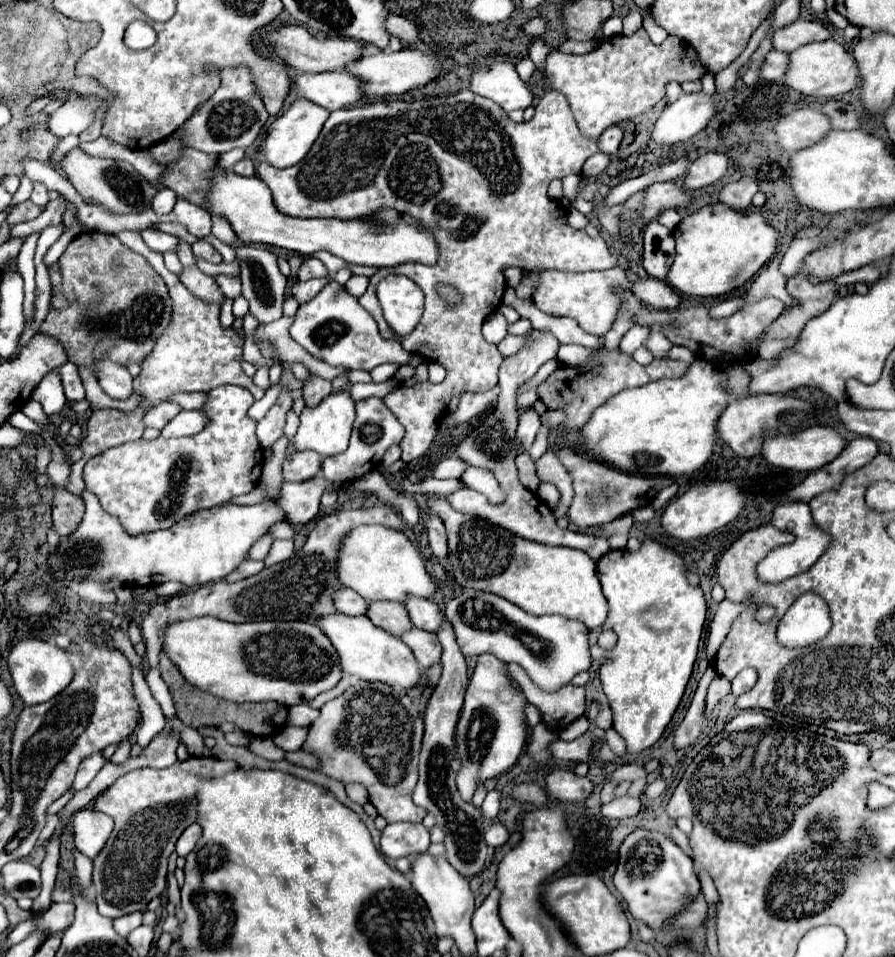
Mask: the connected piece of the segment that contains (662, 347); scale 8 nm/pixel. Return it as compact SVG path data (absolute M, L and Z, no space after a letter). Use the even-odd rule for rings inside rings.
M651 325L649 329L651 329L651 333L649 333L647 341L645 341L645 347L647 347L657 359L667 357L667 351L669 351L673 345L671 345L671 341L665 337L661 325Z

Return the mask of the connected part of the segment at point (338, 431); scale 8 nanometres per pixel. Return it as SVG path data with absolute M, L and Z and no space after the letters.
M337 391L325 397L315 409L303 409L301 413L301 425L295 435L295 447L299 451L317 451L323 457L331 457L337 453L343 453L349 445L351 427L355 421L355 401L351 399L349 391Z

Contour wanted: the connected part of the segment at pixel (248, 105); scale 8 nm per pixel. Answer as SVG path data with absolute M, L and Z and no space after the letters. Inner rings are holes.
M235 67L221 73L221 87L215 91L215 95L207 99L203 105L199 105L195 113L175 133L181 137L181 143L185 147L193 147L207 155L221 155L233 147L247 149L257 139L267 119L269 113L261 103L251 75L245 67Z

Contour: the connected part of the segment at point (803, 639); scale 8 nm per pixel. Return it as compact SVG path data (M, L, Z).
M801 595L785 613L785 617L777 625L777 641L787 647L807 647L817 643L831 629L827 603L815 595Z

